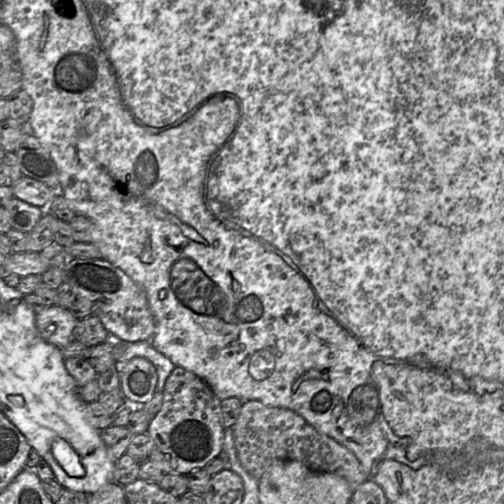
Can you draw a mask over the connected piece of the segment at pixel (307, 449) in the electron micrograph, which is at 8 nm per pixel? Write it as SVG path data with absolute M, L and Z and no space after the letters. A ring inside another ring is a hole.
M258 400L243 401L239 417L231 428L239 461L256 480L274 462L281 460L296 460L313 471L337 474L347 480L353 491L368 479L364 467L352 451L318 432L290 409L267 406Z

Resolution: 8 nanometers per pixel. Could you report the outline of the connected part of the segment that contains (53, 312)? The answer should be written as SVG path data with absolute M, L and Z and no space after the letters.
M57 305L47 306L36 313L36 327L40 336L59 348L68 346L73 340L73 331L78 319L69 309Z

